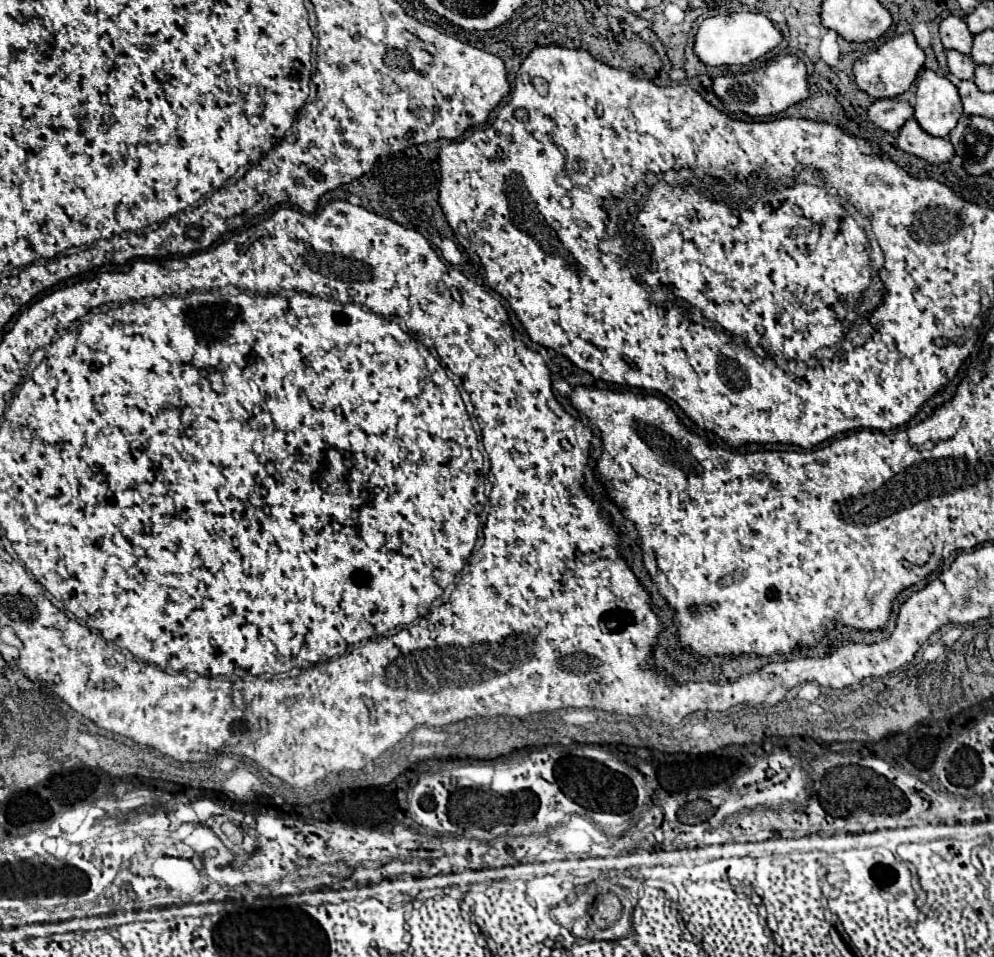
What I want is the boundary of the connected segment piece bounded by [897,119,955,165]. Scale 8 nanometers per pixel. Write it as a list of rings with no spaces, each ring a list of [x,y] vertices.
[[[909,119],[901,129],[899,129],[899,139],[897,139],[899,149],[905,153],[911,153],[931,165],[947,163],[955,151],[953,145],[947,139],[941,137],[931,137],[927,135],[915,119]]]

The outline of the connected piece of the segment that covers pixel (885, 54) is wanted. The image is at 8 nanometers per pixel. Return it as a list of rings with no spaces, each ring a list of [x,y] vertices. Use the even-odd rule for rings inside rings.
[[[905,33],[895,39],[889,39],[877,51],[871,51],[871,53],[863,55],[861,59],[857,59],[853,65],[853,75],[855,75],[857,87],[861,91],[865,91],[867,95],[871,95],[873,99],[893,99],[911,87],[911,83],[917,79],[923,63],[925,63],[923,49],[915,43],[911,33]]]

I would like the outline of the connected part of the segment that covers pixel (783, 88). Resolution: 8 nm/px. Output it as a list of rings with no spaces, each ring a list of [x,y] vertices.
[[[783,55],[775,61],[767,63],[759,71],[751,73],[737,73],[727,77],[717,77],[713,81],[713,93],[717,99],[725,105],[727,113],[745,113],[749,117],[771,117],[777,115],[797,101],[809,97],[809,85],[807,85],[807,69],[803,61],[797,55]]]

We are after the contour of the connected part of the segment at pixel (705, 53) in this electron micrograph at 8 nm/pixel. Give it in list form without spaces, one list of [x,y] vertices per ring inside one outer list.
[[[733,13],[727,17],[709,17],[705,19],[697,33],[695,33],[695,43],[693,43],[693,53],[709,67],[719,67],[719,65],[745,65],[761,55],[769,53],[781,43],[781,33],[779,29],[761,13]]]

